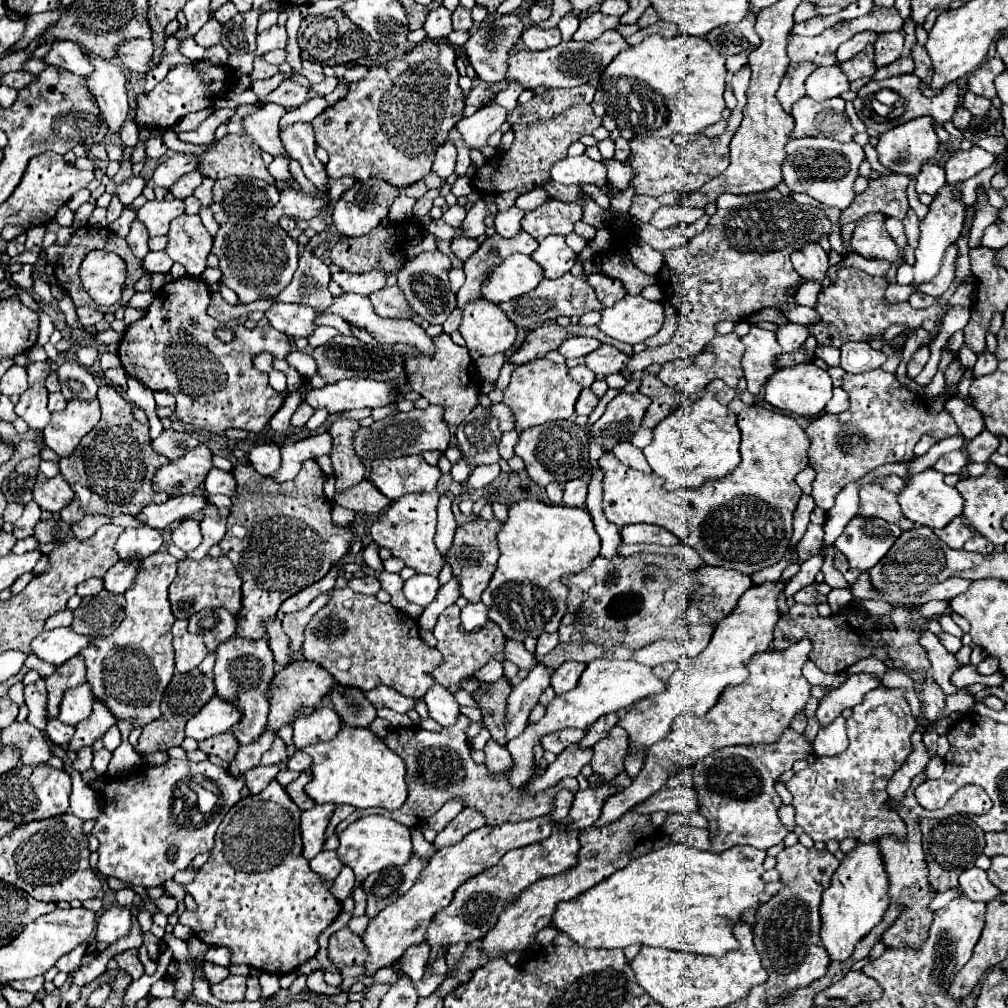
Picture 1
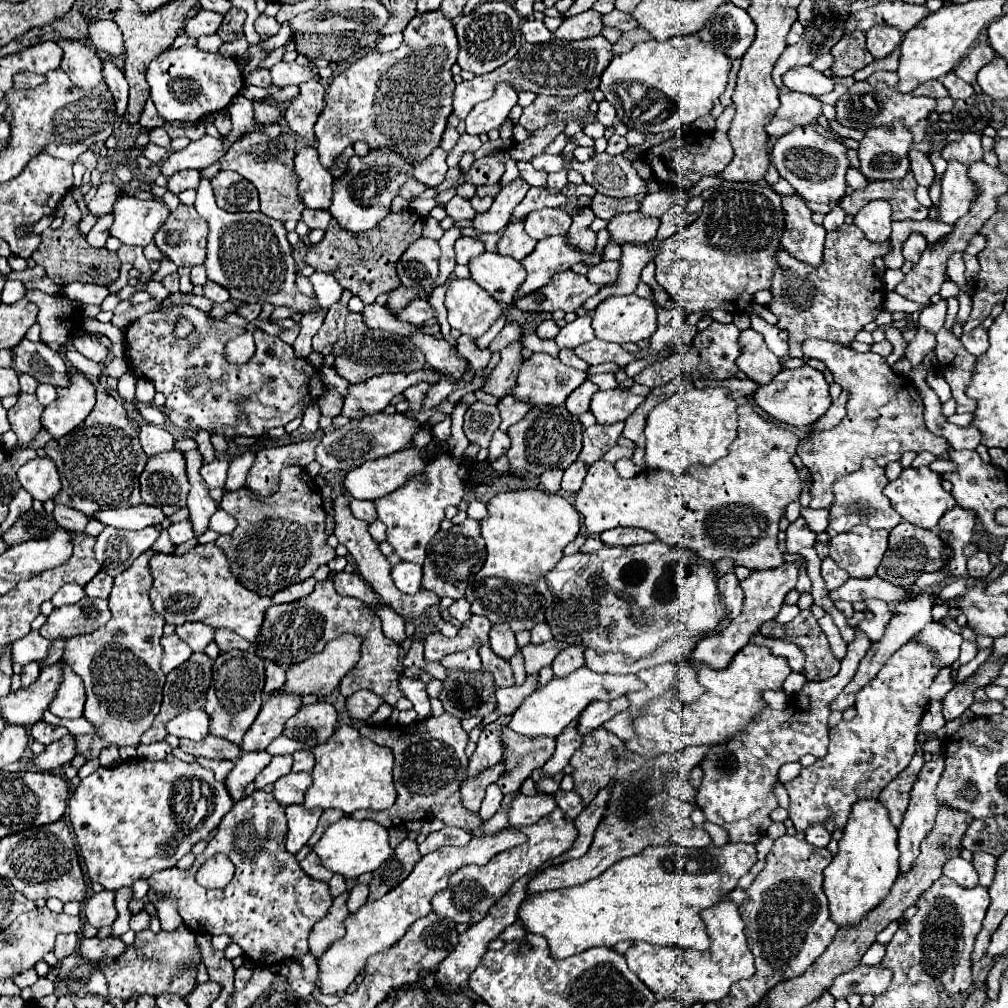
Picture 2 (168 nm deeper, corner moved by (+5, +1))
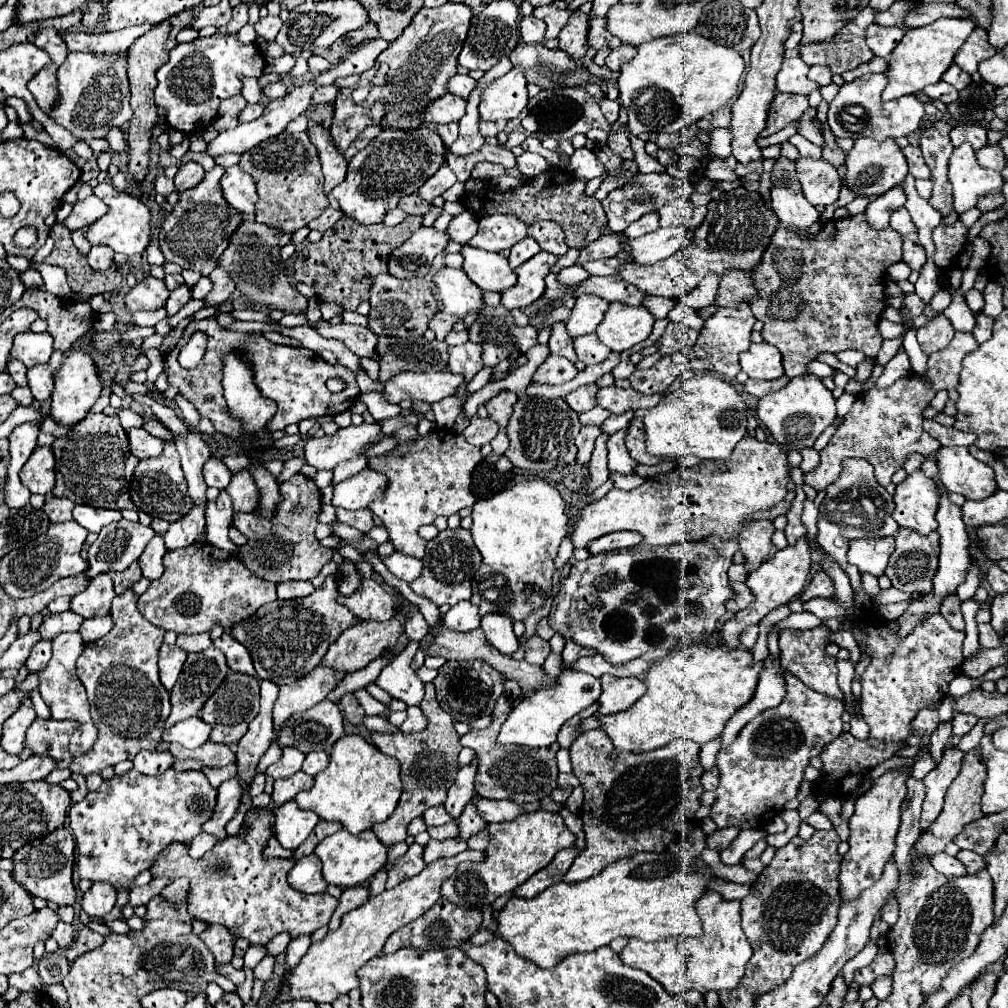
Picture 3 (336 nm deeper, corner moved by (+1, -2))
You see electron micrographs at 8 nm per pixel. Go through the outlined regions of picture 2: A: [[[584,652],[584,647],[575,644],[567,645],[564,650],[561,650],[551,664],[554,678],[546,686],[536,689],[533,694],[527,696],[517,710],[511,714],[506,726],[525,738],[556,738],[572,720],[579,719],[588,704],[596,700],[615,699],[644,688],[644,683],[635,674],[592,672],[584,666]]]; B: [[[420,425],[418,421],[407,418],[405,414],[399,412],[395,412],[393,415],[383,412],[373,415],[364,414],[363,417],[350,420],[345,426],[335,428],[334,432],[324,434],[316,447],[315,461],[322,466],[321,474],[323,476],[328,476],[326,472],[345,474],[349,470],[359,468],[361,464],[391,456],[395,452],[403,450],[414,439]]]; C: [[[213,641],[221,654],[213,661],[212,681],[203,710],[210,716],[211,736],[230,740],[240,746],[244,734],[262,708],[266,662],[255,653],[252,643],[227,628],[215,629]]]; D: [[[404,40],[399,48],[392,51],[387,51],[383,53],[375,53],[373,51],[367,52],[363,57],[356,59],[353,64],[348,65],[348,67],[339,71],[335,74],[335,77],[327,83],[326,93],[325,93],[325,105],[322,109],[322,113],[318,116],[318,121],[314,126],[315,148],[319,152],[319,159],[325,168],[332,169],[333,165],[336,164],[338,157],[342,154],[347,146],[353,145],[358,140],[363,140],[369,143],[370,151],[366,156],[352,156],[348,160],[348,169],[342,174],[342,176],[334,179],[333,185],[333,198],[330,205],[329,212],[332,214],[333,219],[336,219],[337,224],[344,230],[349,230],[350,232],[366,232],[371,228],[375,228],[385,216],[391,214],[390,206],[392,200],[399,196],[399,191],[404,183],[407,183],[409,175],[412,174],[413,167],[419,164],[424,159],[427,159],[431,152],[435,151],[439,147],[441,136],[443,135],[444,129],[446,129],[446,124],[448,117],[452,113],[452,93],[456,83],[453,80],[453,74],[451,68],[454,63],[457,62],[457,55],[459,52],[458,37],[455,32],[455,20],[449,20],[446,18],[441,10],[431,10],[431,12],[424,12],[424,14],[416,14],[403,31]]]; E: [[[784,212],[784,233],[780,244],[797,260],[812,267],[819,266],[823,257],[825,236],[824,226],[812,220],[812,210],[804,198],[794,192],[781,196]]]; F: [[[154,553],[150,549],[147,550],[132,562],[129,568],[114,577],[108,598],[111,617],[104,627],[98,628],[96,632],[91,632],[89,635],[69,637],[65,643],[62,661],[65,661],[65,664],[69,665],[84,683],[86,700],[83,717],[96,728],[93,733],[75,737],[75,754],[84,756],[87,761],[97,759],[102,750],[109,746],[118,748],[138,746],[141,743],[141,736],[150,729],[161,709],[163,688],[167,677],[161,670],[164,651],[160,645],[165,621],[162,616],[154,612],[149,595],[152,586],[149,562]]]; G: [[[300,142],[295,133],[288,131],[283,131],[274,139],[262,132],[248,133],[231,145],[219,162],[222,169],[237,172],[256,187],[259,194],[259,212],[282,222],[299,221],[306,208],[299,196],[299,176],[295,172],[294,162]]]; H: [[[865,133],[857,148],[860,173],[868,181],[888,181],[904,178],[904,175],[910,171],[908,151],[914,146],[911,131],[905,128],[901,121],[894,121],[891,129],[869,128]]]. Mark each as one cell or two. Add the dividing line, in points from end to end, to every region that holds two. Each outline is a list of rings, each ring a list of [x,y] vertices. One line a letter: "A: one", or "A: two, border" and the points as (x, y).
A: two, border (583, 666), (581, 665), (566, 675), (554, 677)
B: one
C: two, border (252, 648), (246, 650), (232, 649), (221, 653)
D: two, border (370, 151), (379, 146), (386, 146), (408, 158), (413, 165)
E: one
F: one
G: one
H: one

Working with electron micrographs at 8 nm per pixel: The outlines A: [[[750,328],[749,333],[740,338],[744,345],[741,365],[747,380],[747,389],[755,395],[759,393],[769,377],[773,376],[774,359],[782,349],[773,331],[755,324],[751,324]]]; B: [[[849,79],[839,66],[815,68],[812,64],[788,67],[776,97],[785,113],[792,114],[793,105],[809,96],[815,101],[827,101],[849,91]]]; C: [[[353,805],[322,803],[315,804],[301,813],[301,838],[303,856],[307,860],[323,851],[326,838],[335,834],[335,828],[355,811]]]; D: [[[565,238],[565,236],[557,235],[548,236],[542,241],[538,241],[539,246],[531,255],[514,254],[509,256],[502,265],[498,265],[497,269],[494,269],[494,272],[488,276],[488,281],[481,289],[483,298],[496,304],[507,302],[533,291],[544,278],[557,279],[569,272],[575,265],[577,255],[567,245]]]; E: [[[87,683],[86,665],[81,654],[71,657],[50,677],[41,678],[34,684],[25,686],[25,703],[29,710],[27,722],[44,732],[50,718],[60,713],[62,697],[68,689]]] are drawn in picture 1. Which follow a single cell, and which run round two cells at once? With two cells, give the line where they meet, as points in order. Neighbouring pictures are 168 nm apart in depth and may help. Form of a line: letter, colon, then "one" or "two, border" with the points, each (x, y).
A: one
B: two, border (815, 68), (804, 80), (806, 95)
C: two, border (336, 804), (324, 832), (326, 837)
D: two, border (531, 255), (541, 268), (544, 277)
E: two, border (44, 678), (47, 693), (47, 714), (50, 717)

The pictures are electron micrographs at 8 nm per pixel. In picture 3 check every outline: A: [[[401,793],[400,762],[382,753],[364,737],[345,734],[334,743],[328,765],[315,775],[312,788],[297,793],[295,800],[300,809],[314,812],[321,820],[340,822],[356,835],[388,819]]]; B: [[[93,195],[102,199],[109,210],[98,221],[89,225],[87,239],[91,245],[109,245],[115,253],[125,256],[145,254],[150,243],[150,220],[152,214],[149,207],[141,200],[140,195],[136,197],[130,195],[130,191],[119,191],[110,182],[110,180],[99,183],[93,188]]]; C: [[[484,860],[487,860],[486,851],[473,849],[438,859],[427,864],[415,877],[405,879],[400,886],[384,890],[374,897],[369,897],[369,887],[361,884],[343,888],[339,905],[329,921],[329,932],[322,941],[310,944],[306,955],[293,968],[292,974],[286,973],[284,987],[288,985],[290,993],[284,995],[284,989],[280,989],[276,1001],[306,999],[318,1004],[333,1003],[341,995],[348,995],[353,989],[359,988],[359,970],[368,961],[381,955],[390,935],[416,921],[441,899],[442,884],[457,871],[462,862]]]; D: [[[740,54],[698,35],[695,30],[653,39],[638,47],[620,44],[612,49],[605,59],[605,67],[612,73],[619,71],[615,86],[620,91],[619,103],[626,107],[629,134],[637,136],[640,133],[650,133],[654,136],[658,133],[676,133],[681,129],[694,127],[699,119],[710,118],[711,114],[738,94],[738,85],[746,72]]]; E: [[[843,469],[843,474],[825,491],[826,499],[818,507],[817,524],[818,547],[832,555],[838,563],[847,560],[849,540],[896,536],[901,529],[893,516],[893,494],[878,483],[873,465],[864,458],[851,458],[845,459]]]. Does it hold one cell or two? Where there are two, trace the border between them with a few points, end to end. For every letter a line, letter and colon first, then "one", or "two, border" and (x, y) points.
A: one
B: one
C: two, border (369, 897), (361, 905), (347, 912), (340, 919), (340, 924), (333, 931), (329, 932)
D: two, border (637, 47), (635, 55), (625, 62), (619, 70)
E: one

